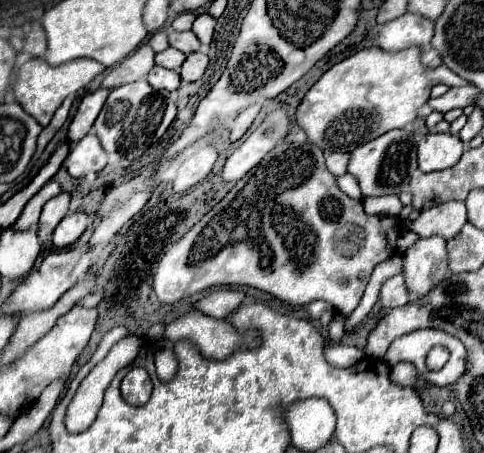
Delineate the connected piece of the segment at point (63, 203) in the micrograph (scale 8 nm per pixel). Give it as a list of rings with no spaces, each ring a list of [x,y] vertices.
[[[61,192],[59,196],[51,198],[43,206],[43,212],[41,212],[41,218],[39,218],[39,228],[37,228],[37,234],[39,234],[41,240],[51,238],[57,224],[65,218],[67,210],[69,210],[69,194],[67,192]]]

